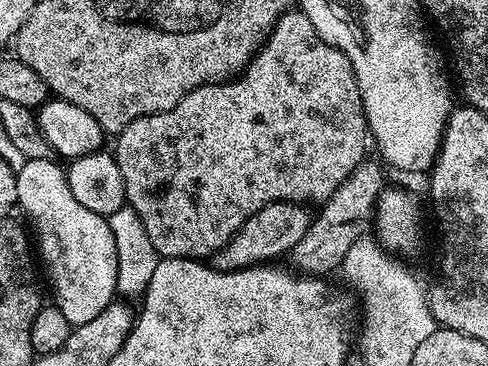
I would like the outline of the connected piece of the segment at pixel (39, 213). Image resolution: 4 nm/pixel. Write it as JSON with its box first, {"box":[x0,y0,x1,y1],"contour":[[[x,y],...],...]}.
{"box":[16,158,118,326],"contour":[[[37,158],[26,160],[16,173],[16,203],[19,211],[32,219],[36,227],[34,240],[40,243],[40,256],[48,267],[48,276],[52,279],[52,292],[57,308],[66,314],[66,322],[77,326],[96,318],[117,295],[116,279],[118,278],[118,252],[114,246],[114,234],[110,234],[107,219],[99,216],[78,202],[68,185],[68,174],[63,167],[59,168],[52,160]]]}

